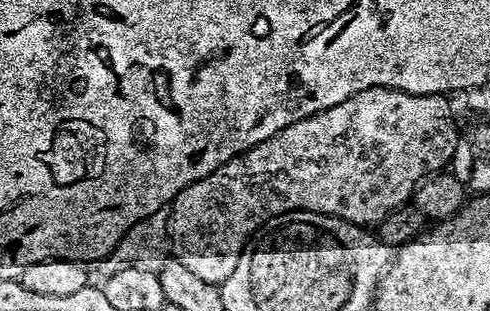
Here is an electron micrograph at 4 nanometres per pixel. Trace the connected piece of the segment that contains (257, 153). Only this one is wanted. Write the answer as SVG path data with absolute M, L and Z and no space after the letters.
M370 86L367 90L357 90L352 96L340 100L340 104L332 104L326 109L317 110L314 114L296 119L273 134L271 138L258 142L241 156L228 159L211 171L208 176L197 178L195 182L191 182L189 186L183 188L172 203L174 211L169 211L168 214L168 226L172 231L172 238L174 234L175 240L191 254L188 258L191 268L209 282L221 284L228 276L228 272L232 272L232 268L236 266L236 260L240 256L240 252L246 247L246 241L254 235L254 231L271 216L281 214L283 210L293 210L295 208L319 210L325 214L334 214L337 218L343 218L349 222L369 223L368 220L373 214L382 216L395 208L401 207L405 203L402 201L405 198L407 201L413 195L414 187L422 178L429 172L441 171L445 167L442 165L445 162L447 165L453 159L454 147L460 141L458 130L454 127L454 117L456 117L455 111L451 109L449 101L442 94L410 93L404 90L394 90L390 86Z

